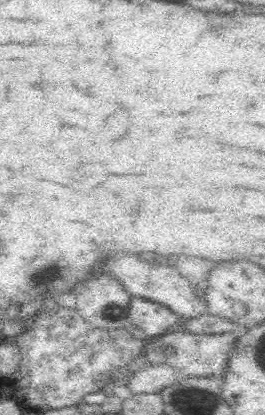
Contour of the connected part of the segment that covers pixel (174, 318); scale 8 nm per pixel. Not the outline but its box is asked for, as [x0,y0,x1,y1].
[129,296,181,340]

